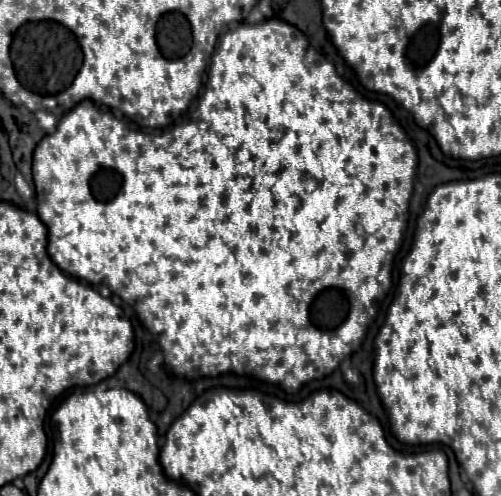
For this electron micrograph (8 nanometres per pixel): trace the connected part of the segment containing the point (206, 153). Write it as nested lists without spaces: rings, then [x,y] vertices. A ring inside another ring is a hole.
[[[263,19],[255,25],[251,23],[241,23],[235,29],[229,29],[221,35],[219,39],[219,47],[211,57],[211,65],[209,65],[209,73],[207,73],[207,83],[205,87],[197,93],[197,103],[191,111],[187,111],[185,121],[171,125],[169,131],[163,131],[159,135],[155,133],[145,133],[141,129],[133,129],[127,121],[113,117],[113,113],[109,111],[101,111],[93,101],[81,101],[75,109],[71,109],[69,113],[63,115],[59,121],[59,127],[55,133],[51,133],[49,137],[43,137],[41,143],[35,149],[33,155],[33,181],[35,181],[35,191],[37,191],[37,201],[39,201],[39,217],[41,221],[47,225],[49,229],[49,255],[51,259],[57,263],[57,267],[61,271],[65,271],[71,277],[81,277],[93,285],[97,283],[105,283],[113,293],[117,293],[125,303],[129,303],[139,319],[143,321],[143,325],[157,335],[157,343],[163,347],[165,351],[165,363],[171,369],[171,373],[177,375],[185,375],[187,379],[199,379],[203,377],[215,377],[227,371],[239,373],[239,375],[253,375],[255,379],[261,381],[269,381],[269,383],[277,383],[281,385],[285,391],[297,391],[303,383],[309,383],[313,379],[323,379],[325,375],[329,375],[331,371],[337,369],[337,365],[345,359],[345,355],[349,355],[353,349],[357,349],[361,345],[361,339],[369,327],[369,323],[375,319],[377,315],[377,301],[381,297],[385,297],[385,293],[391,287],[391,267],[393,267],[393,257],[395,251],[401,245],[403,239],[403,231],[407,225],[407,215],[409,215],[409,197],[413,191],[413,175],[417,169],[417,151],[413,147],[413,143],[407,139],[405,131],[399,127],[399,123],[393,119],[391,111],[379,103],[379,101],[369,101],[363,95],[359,95],[359,91],[347,83],[345,79],[341,79],[335,71],[335,65],[331,61],[325,59],[323,53],[315,51],[311,47],[311,43],[307,41],[307,37],[293,25],[289,25],[287,21],[281,19]],[[177,323],[185,323],[185,353],[177,353],[177,345],[173,345],[173,337],[177,337]]]

